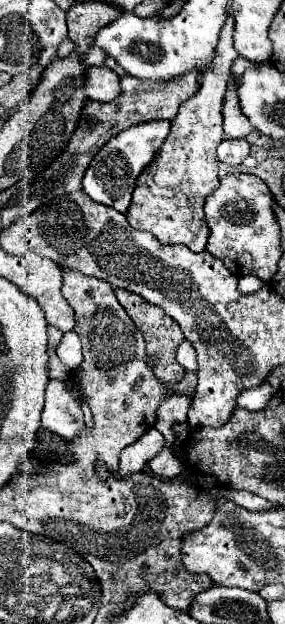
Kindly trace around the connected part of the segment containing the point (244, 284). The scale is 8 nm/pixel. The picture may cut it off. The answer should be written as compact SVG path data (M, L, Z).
M241 276L239 278L239 290L245 294L253 294L263 288L263 282L257 276Z

